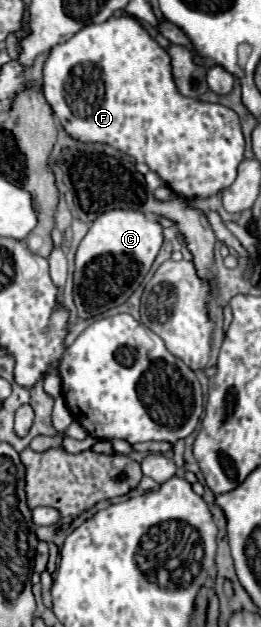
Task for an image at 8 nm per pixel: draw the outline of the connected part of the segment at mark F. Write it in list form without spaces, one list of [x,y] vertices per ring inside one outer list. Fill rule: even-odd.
[[[112,16],[102,24],[90,24],[84,26],[78,34],[74,34],[74,38],[70,38],[64,44],[58,44],[50,50],[50,106],[56,114],[56,118],[62,122],[64,130],[82,140],[82,142],[102,142],[102,144],[110,144],[116,150],[122,150],[124,154],[136,158],[138,162],[146,162],[150,166],[150,170],[158,172],[162,176],[162,180],[176,192],[182,194],[184,198],[206,198],[212,196],[216,192],[222,192],[224,188],[228,188],[234,180],[236,180],[236,168],[244,158],[244,136],[240,130],[240,120],[238,114],[226,106],[220,104],[206,104],[194,98],[186,98],[178,92],[174,76],[172,76],[172,62],[170,62],[170,54],[140,26],[140,22],[134,16]]]

